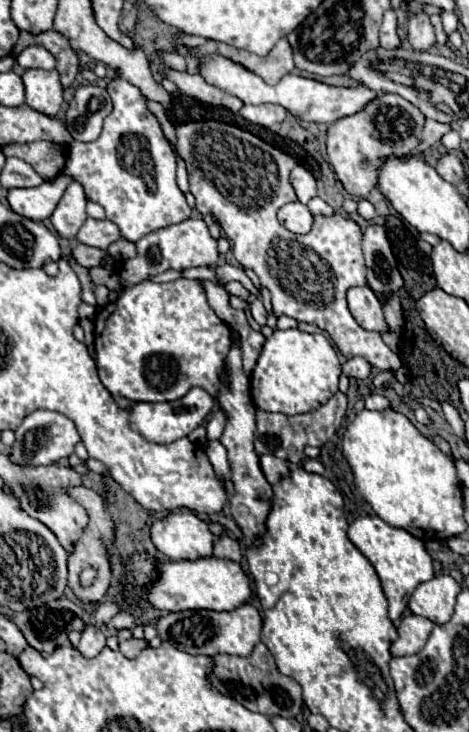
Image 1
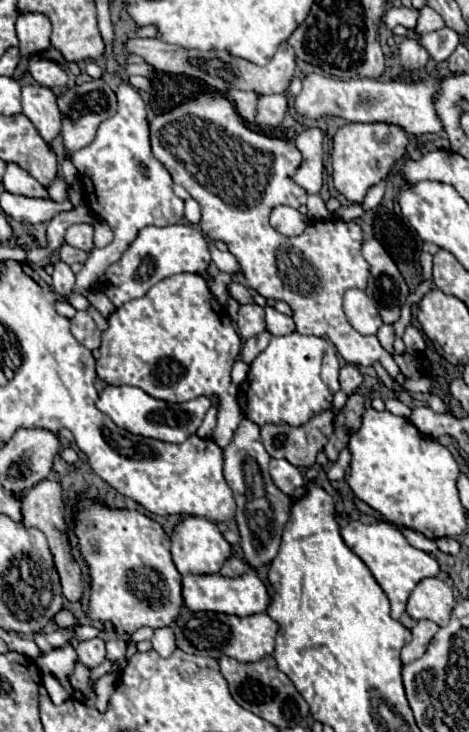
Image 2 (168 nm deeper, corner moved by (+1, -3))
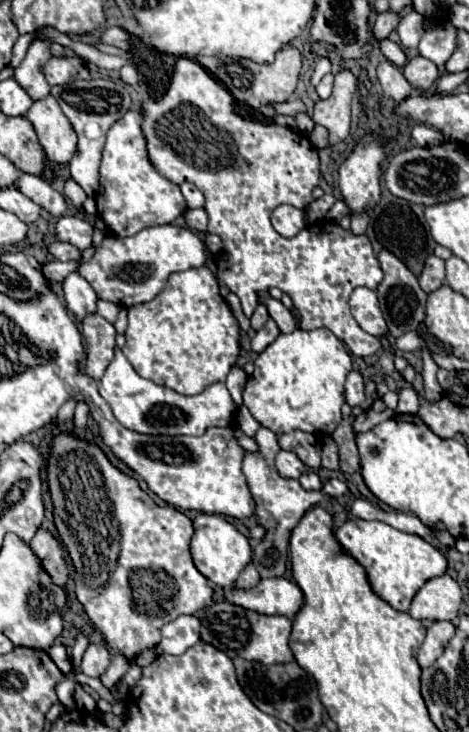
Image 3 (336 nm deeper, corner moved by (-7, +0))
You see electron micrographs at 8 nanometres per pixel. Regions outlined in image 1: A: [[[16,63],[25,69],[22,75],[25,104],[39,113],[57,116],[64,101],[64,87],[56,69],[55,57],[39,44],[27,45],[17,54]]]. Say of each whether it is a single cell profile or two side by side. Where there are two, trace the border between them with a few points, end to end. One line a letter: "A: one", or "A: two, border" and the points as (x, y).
A: two, border (55, 68), (43, 69), (33, 67), (25, 70)

